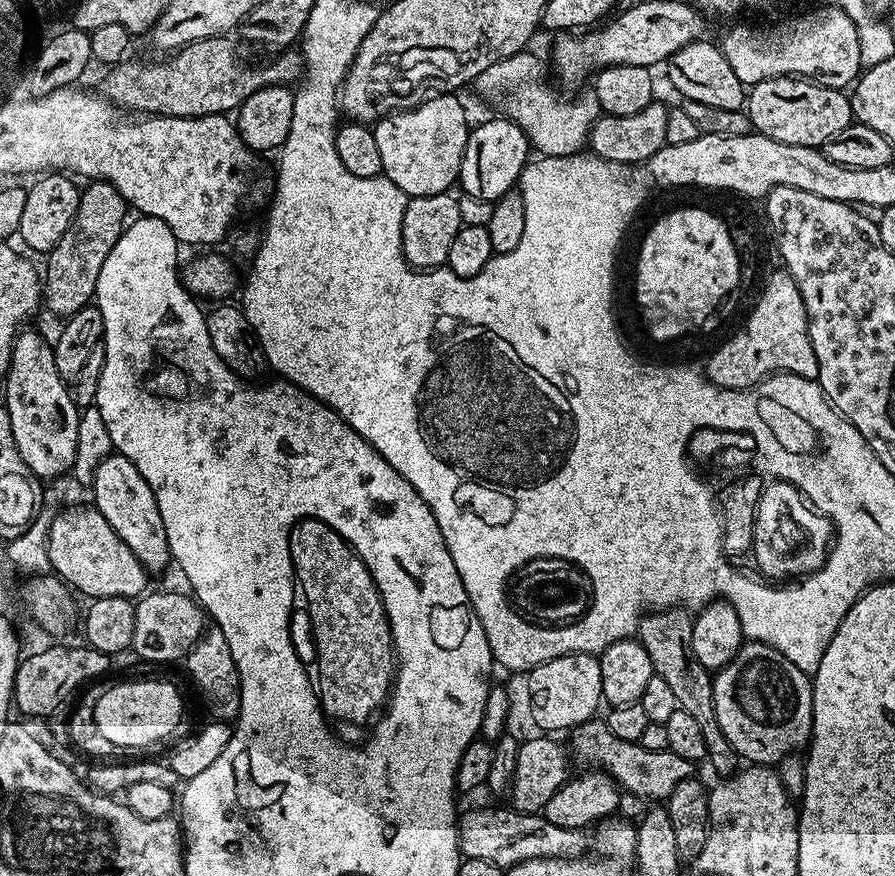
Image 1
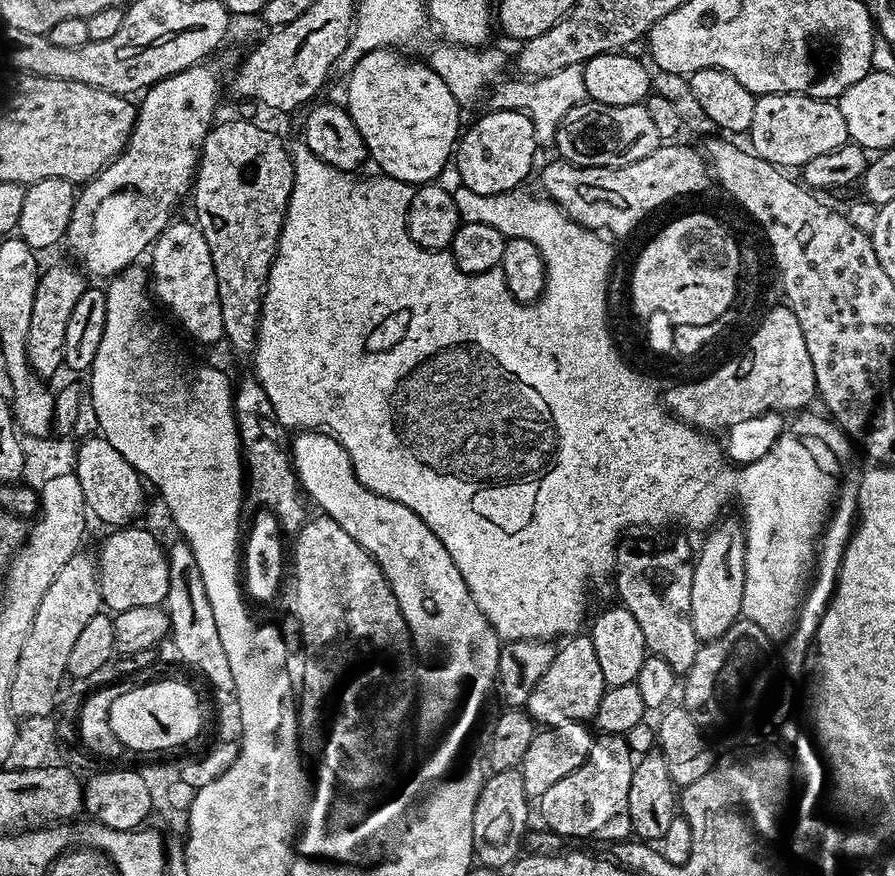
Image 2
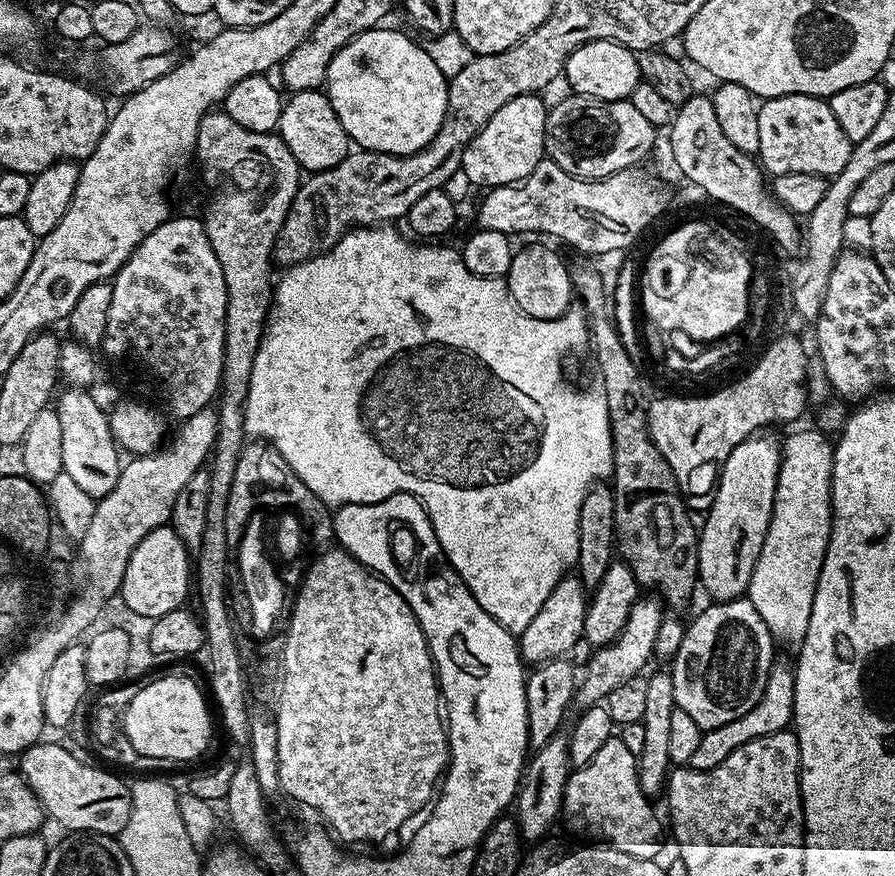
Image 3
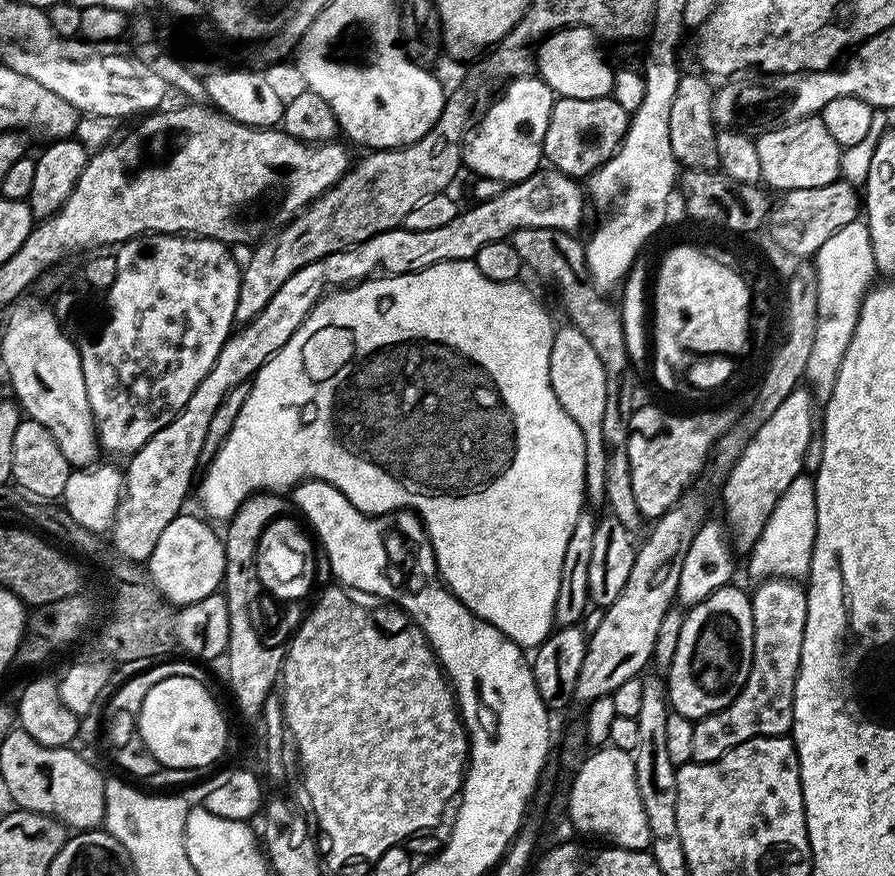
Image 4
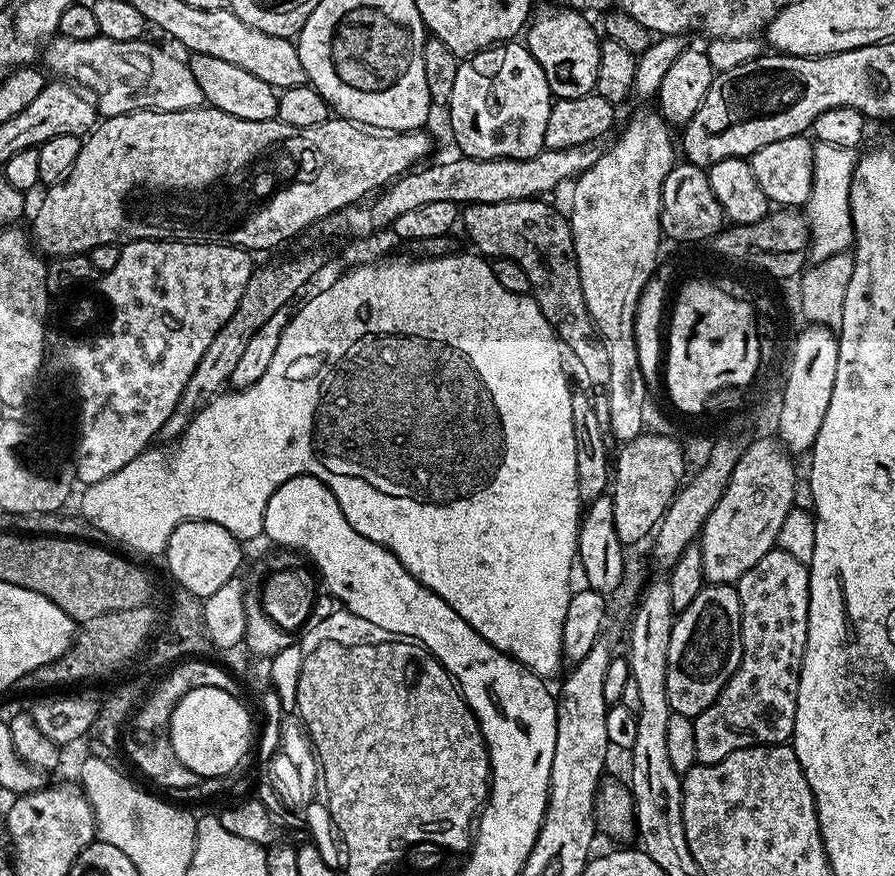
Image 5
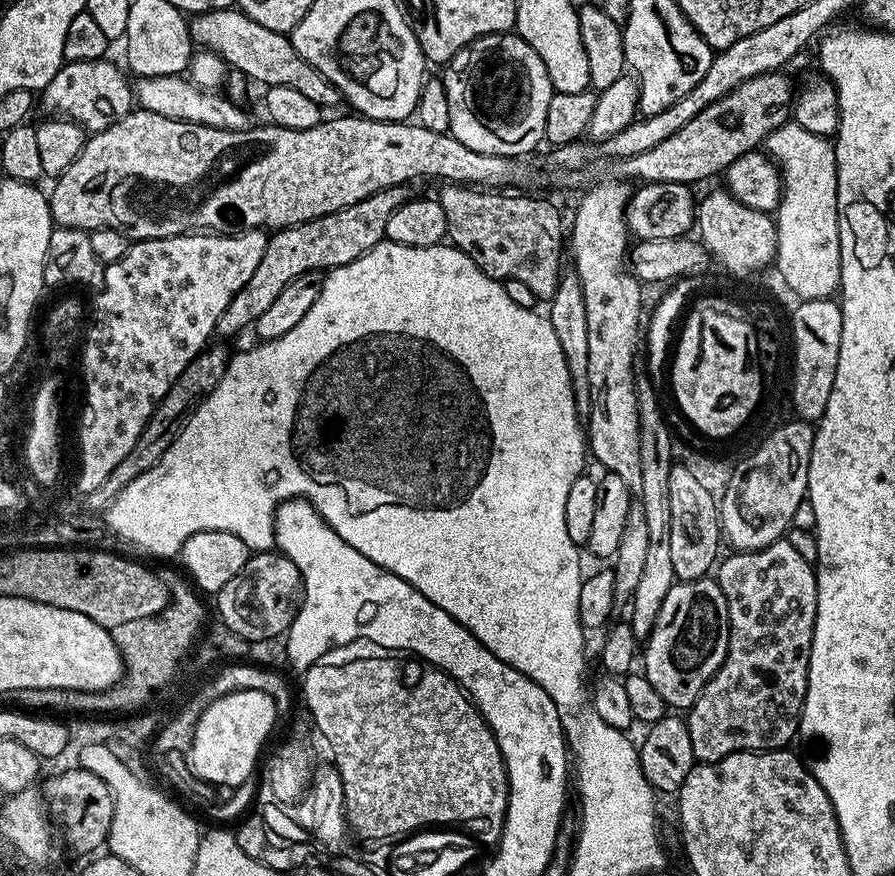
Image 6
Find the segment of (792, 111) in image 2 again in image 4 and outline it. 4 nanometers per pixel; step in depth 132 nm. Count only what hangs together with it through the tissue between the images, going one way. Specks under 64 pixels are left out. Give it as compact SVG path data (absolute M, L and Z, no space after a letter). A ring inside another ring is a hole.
M818 114L807 116L798 122L769 132L759 133L755 137L755 142L761 181L769 189L777 188L777 193L810 190L814 186L830 186L836 180L841 179L840 154L842 149L838 142L834 142L830 130L826 130L826 122L822 122Z

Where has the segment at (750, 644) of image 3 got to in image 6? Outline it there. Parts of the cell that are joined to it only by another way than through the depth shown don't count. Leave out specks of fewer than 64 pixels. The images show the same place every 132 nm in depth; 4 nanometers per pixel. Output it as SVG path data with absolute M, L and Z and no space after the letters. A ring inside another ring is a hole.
M715 579L682 580L672 585L670 594L666 594L666 602L662 602L662 610L658 610L658 618L654 622L654 630L649 634L642 648L642 674L662 694L665 705L672 710L687 710L702 694L706 682L722 666L728 653L728 639L730 626L728 625L728 607L726 594L716 585Z

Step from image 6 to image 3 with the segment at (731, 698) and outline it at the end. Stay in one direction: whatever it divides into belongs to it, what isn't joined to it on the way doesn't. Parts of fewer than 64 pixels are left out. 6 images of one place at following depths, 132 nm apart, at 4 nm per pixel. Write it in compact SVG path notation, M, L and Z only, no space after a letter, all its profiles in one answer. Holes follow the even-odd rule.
M773 663L764 696L758 702L758 706L754 706L754 710L750 710L750 714L742 714L742 718L734 718L734 722L726 722L726 726L707 729L702 742L698 742L694 755L690 757L687 767L691 768L693 772L714 770L714 766L726 762L726 758L730 758L730 754L734 754L734 750L738 750L738 746L746 746L746 742L750 742L754 738L766 738L766 734L778 734L785 731L792 724L795 681L796 674L791 663Z

